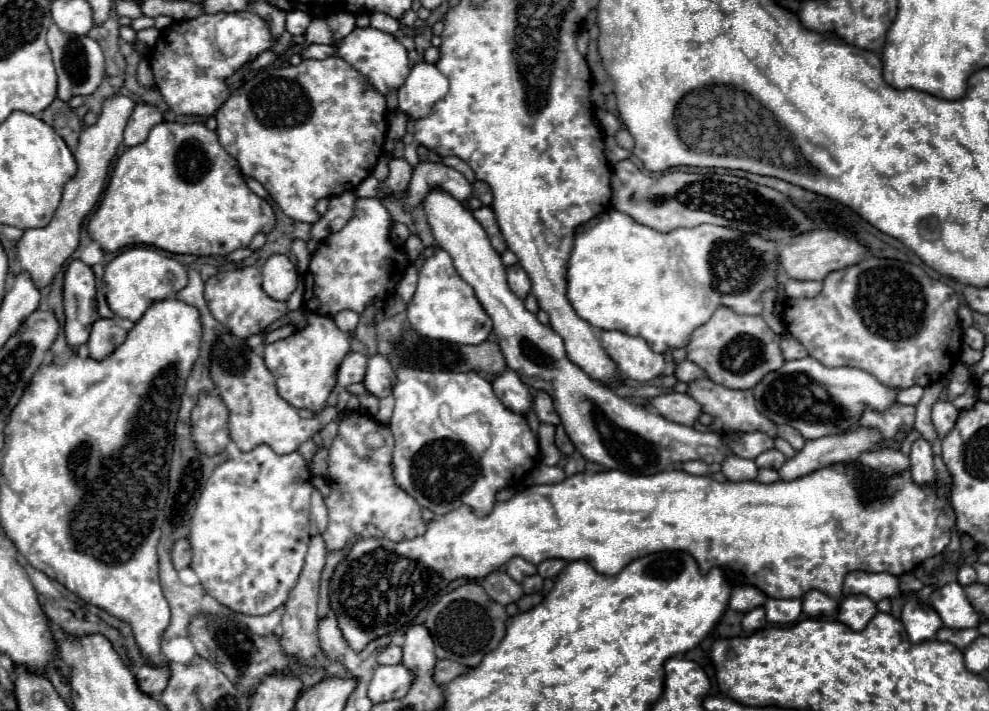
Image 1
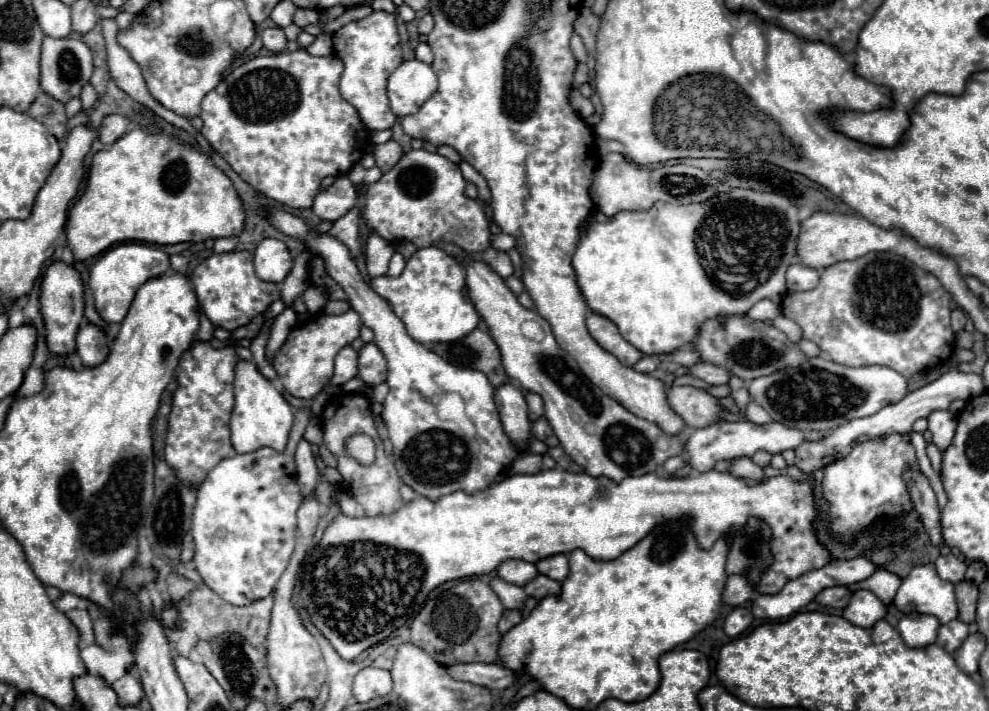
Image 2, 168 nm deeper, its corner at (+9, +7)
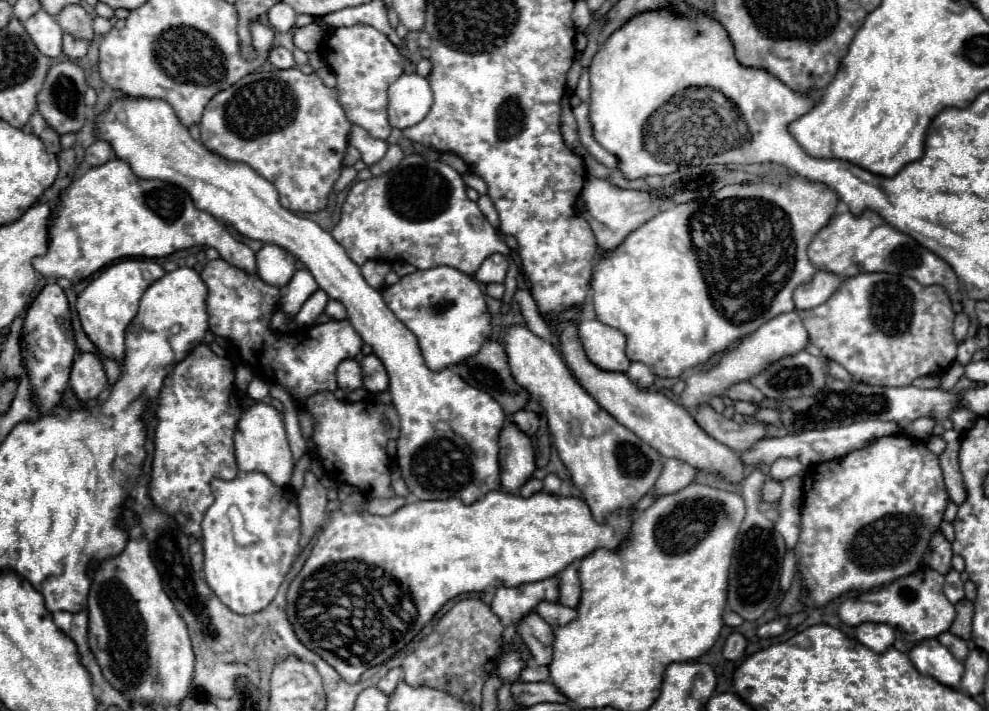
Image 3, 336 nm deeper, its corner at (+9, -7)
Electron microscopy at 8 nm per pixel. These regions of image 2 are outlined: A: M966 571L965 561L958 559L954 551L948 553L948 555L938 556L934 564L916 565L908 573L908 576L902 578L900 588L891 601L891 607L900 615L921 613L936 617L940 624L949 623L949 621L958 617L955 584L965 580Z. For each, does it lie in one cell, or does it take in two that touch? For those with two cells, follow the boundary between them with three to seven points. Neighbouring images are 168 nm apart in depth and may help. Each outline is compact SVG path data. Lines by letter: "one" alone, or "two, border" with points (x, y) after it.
A: two, border (934, 564), (934, 570), (944, 580), (954, 584)

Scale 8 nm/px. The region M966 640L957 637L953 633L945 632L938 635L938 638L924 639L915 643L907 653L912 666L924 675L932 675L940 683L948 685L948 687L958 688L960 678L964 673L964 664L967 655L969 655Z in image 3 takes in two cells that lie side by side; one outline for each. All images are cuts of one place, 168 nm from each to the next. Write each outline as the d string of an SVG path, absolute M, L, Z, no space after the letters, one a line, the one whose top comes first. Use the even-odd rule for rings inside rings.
M945 632L938 635L938 641L948 648L951 655L960 662L964 662L969 655L968 645L966 640L957 637L953 633Z
M937 638L915 643L907 653L912 666L924 675L932 675L948 687L958 688L964 664L955 659Z

